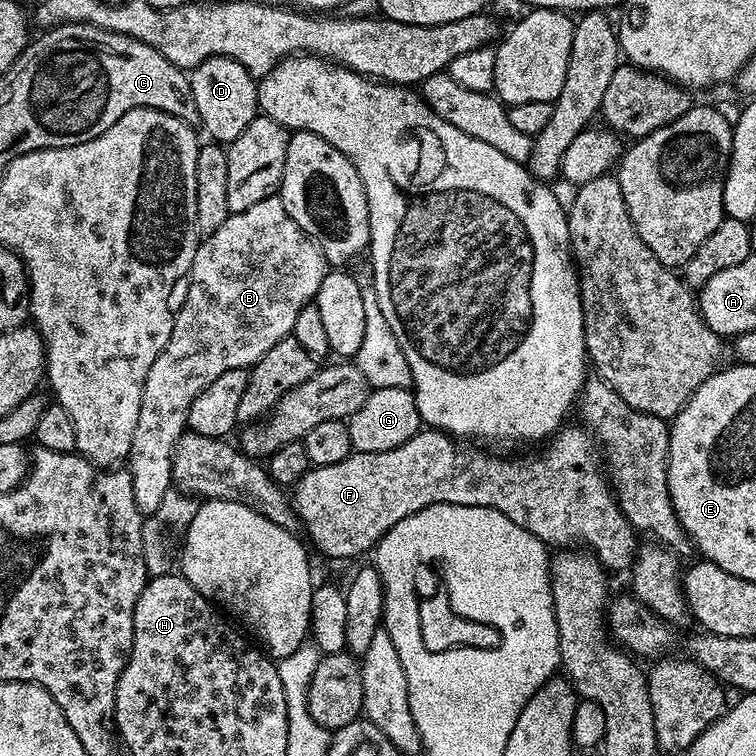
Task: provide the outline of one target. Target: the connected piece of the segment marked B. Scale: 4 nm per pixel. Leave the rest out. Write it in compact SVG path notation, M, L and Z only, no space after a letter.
M279 195L267 196L262 202L254 202L250 210L233 212L210 235L197 243L192 269L188 271L188 293L184 305L175 313L170 342L154 358L150 374L146 374L142 406L138 410L138 426L134 426L134 438L126 457L134 484L160 484L171 489L172 458L180 436L188 428L190 406L198 394L202 394L226 370L251 369L278 342L289 339L298 314L313 303L330 265L324 258L319 244L308 236L286 214L286 206Z

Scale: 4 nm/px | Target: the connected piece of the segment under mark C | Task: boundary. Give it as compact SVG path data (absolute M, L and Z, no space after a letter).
M141 47L139 51L137 56L119 56L114 50L104 50L104 64L108 64L108 76L112 76L112 100L108 100L108 108L104 108L104 116L100 116L98 128L88 128L88 132L80 136L80 144L91 141L92 132L104 133L123 115L141 109L168 113L191 126L199 121L191 83L187 79L180 80L181 69L175 68L169 60L151 48Z

